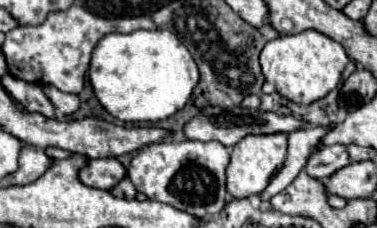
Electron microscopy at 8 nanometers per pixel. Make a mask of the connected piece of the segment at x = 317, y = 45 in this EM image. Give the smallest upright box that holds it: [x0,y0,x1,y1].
[261,30,349,104]

